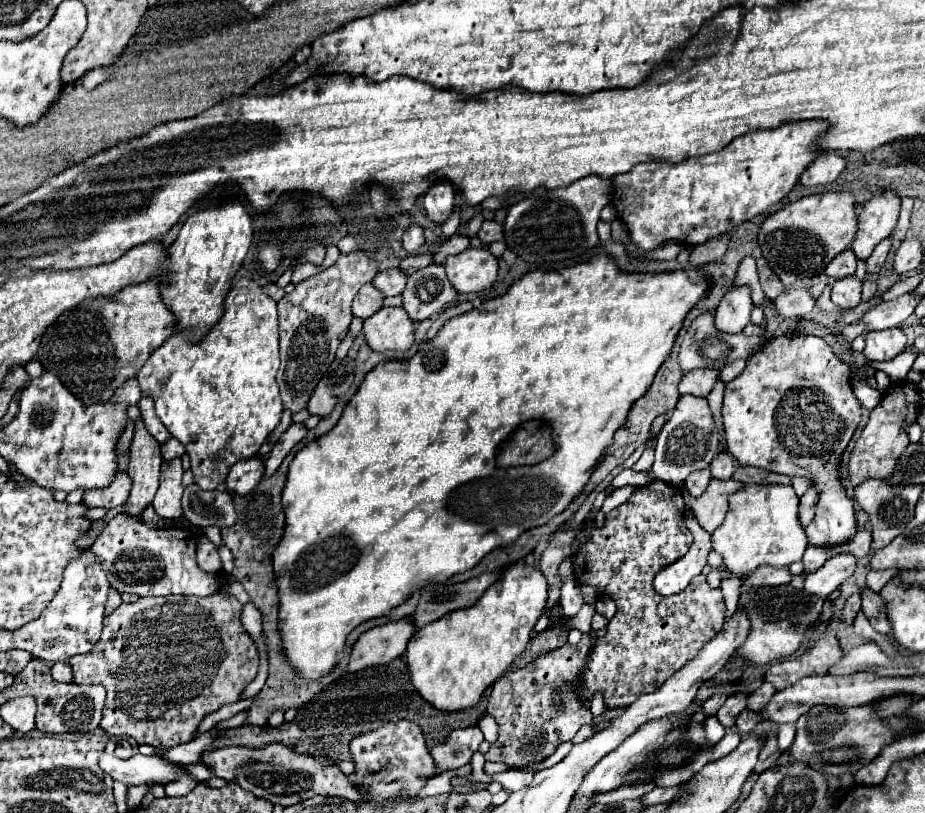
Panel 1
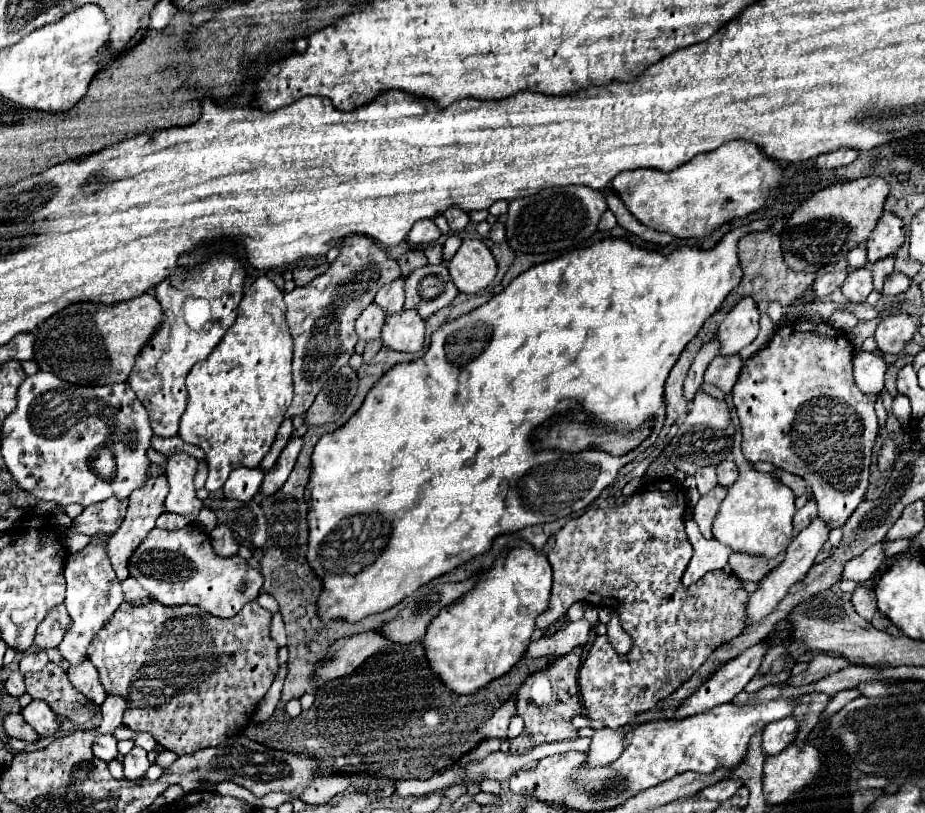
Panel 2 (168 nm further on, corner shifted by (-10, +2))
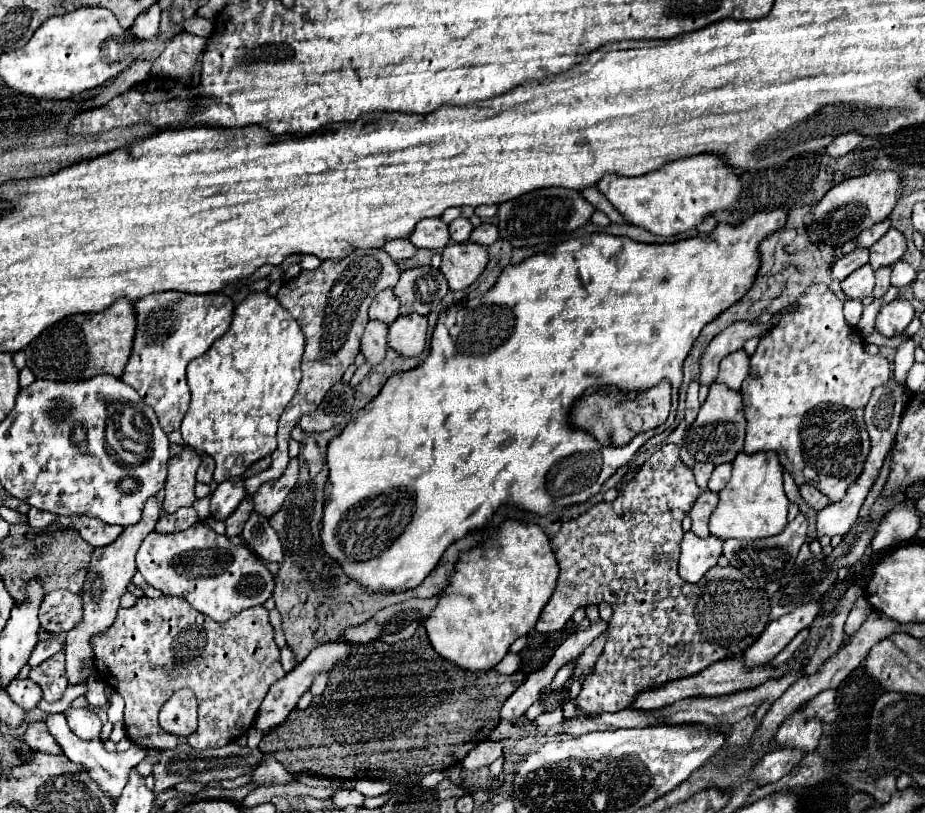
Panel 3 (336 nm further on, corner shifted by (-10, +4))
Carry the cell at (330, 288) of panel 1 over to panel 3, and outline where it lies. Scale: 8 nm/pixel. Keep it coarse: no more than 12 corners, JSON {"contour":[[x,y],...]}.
{"contour":[[354,249],[282,283],[276,299],[304,333],[302,381],[280,417],[272,465],[360,351],[368,307],[400,269]]}

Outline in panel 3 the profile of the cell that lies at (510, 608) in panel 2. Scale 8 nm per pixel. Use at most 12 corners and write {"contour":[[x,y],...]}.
{"contour":[[504,521],[460,555],[426,619],[434,651],[494,669],[534,629],[558,563]]}

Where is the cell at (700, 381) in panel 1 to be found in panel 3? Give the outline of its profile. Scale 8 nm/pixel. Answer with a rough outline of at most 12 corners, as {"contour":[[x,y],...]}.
{"contour":[[730,353],[720,363],[716,383],[740,389],[750,375],[748,353]]}

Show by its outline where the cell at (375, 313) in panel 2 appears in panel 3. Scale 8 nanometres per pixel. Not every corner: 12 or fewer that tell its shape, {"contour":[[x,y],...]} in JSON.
{"contour":[[368,321],[362,353],[370,365],[384,359],[388,325]]}

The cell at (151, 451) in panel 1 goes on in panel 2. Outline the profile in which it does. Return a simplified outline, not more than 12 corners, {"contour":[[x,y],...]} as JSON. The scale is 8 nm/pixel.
{"contour":[[148,479],[128,499],[124,525],[108,543],[116,577],[164,513],[168,483]]}

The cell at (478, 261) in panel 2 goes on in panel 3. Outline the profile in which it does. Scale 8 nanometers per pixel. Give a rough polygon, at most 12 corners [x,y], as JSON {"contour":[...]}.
{"contour":[[480,243],[442,249],[440,271],[452,291],[470,287],[486,269]]}

